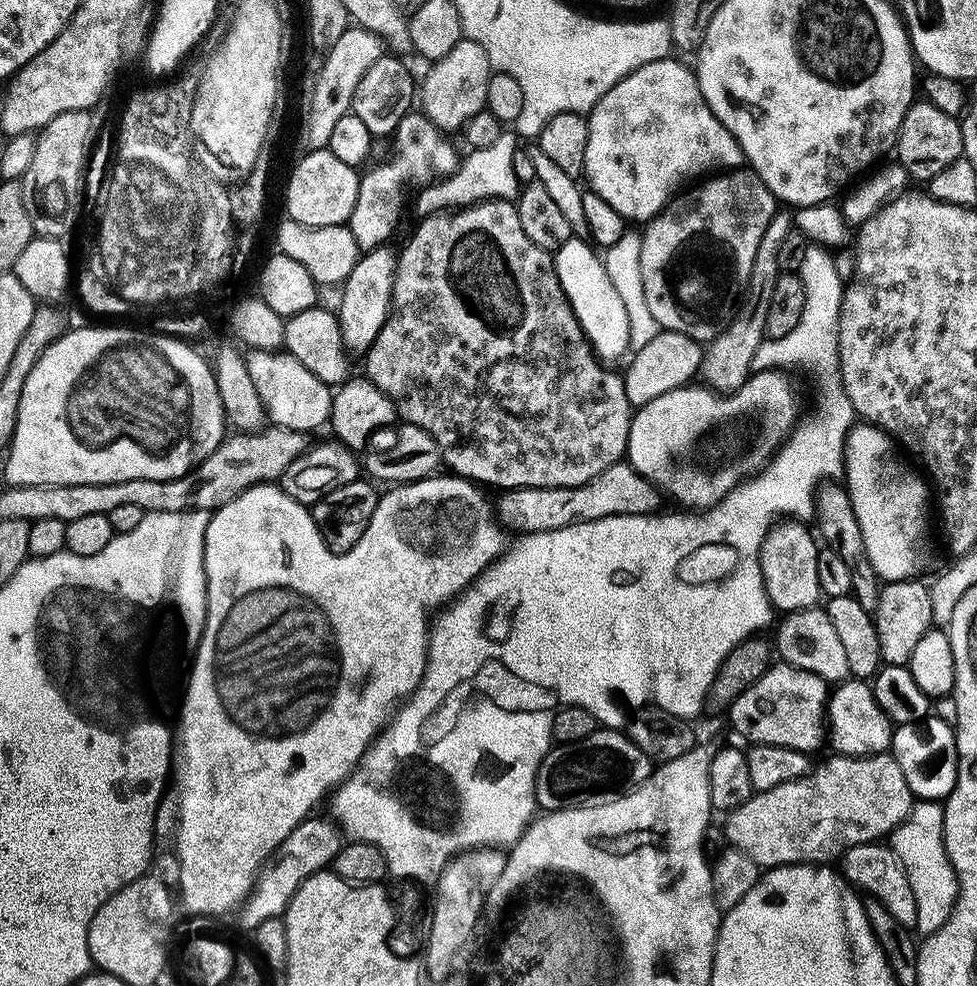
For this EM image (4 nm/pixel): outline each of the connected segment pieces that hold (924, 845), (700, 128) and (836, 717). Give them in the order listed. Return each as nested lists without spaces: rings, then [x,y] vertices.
[[[920,802],[915,806],[912,817],[897,832],[895,829],[891,833],[890,847],[902,862],[906,878],[910,878],[914,898],[918,898],[916,928],[924,931],[925,937],[930,937],[950,922],[960,897],[960,879],[956,876],[956,868],[948,857],[944,841],[944,804]]]
[[[659,60],[632,72],[600,99],[588,121],[590,144],[586,146],[584,176],[592,183],[591,191],[610,202],[625,222],[633,220],[639,226],[660,215],[668,201],[689,182],[699,181],[717,170],[740,170],[746,164],[742,146],[738,146],[734,134],[722,126],[705,102],[697,73],[678,60]]]
[[[847,679],[831,693],[830,719],[826,729],[827,739],[837,757],[871,757],[876,758],[879,752],[887,753],[892,746],[894,725],[878,706],[872,693],[871,683]]]

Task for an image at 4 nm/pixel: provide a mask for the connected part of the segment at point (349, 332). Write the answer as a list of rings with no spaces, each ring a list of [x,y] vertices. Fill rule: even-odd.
[[[381,246],[374,252],[361,255],[360,261],[354,266],[347,284],[343,285],[342,292],[344,292],[344,297],[340,300],[338,315],[344,347],[348,349],[349,353],[356,354],[356,352],[360,352],[360,354],[366,354],[370,351],[378,338],[378,334],[382,334],[382,326],[386,326],[388,321],[388,315],[392,309],[392,295],[394,294],[396,262],[398,259],[397,253],[395,251],[392,253],[390,249],[391,247]]]

